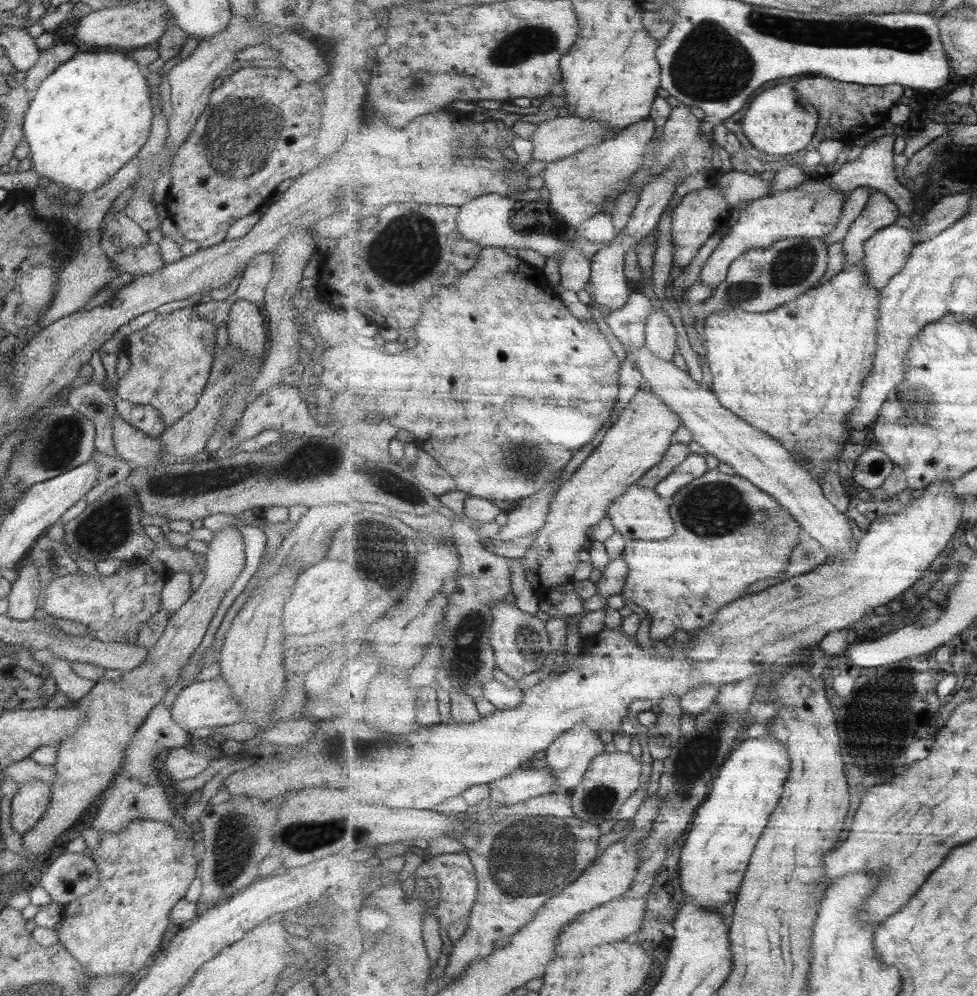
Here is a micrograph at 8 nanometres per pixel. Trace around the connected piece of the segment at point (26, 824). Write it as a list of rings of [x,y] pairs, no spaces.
[[[30,779],[19,786],[11,802],[12,828],[22,836],[42,818],[51,801],[51,786],[40,779]]]

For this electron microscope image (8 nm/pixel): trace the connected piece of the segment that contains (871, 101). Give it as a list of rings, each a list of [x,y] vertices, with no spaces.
[[[809,76],[801,80],[796,86],[796,90],[800,92],[806,102],[810,102],[812,106],[816,106],[821,113],[821,123],[817,132],[818,138],[822,141],[826,139],[838,139],[855,141],[859,138],[865,137],[872,130],[884,125],[890,120],[892,108],[900,105],[900,100],[906,94],[904,86],[889,85],[886,88],[882,86],[865,86],[862,84],[851,84],[848,82],[841,82],[826,76]]]

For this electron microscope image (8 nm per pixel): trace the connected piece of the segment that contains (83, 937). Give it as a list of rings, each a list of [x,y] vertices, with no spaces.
[[[137,818],[132,824],[129,824],[118,833],[100,833],[100,837],[100,846],[98,849],[92,851],[93,859],[99,868],[99,885],[90,892],[90,894],[81,896],[65,905],[65,912],[63,913],[64,923],[62,924],[62,928],[58,930],[59,942],[62,943],[67,948],[67,951],[70,952],[76,960],[79,960],[93,976],[126,975],[132,978],[140,968],[148,964],[154,964],[154,957],[161,948],[160,942],[162,942],[166,930],[170,929],[170,913],[172,907],[188,893],[188,887],[192,884],[194,878],[197,877],[199,868],[199,863],[196,861],[196,854],[198,853],[196,851],[197,846],[195,846],[193,838],[188,838],[188,836],[186,836],[184,826],[182,829],[176,829],[170,825],[170,822],[146,820],[145,818]]]

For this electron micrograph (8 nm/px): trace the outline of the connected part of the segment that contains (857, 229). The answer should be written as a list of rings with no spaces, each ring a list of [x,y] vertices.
[[[878,192],[871,196],[868,208],[853,224],[850,234],[842,242],[846,267],[862,263],[867,255],[869,240],[884,228],[893,226],[903,215],[898,203],[886,193]]]

